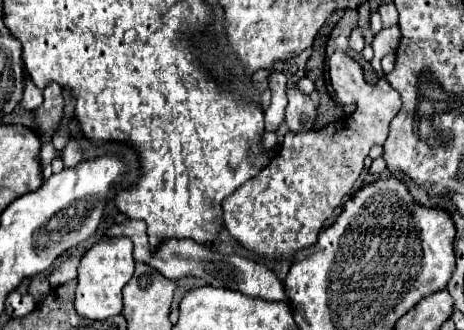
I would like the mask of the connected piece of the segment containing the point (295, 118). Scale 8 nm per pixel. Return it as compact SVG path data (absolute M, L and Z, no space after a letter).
M287 86L287 112L285 112L285 124L291 132L309 132L313 128L313 122L317 118L317 108L313 100L299 92L297 86Z

